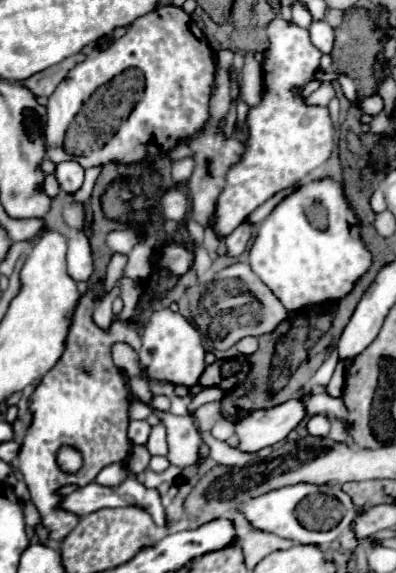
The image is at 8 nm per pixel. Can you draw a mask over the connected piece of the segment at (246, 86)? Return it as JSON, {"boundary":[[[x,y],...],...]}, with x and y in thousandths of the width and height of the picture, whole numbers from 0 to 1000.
{"boundary":[[[636,92],[616,99],[616,117],[611,117],[611,145],[606,145],[606,162],[601,173],[616,176],[621,183],[646,183],[662,169],[662,117],[641,103]]]}

